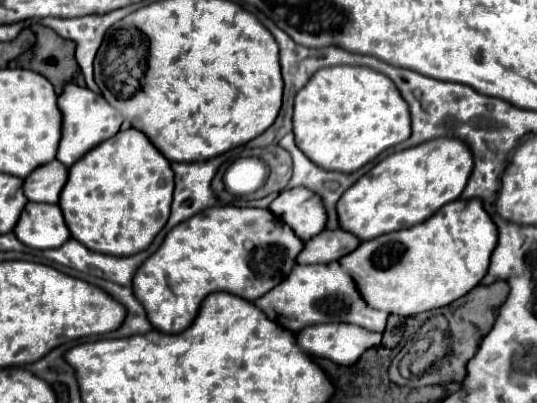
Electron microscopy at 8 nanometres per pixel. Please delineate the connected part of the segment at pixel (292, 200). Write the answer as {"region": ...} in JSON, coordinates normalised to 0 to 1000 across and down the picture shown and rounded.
{"region":[[[566,464],[529,469],[499,509],[499,519],[503,529],[510,529],[514,543],[533,553],[562,598],[592,583],[607,553],[607,524],[596,504],[596,489]]]}

